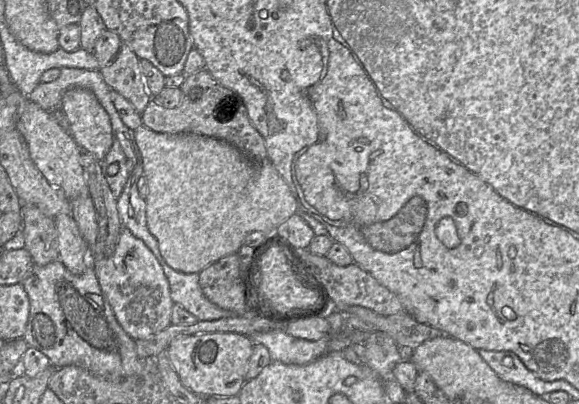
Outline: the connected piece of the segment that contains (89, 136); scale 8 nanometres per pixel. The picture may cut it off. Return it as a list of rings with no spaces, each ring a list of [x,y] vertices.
[[[71,88],[62,97],[61,110],[67,117],[69,132],[80,148],[91,153],[98,161],[103,159],[112,146],[114,133],[110,117],[96,96],[88,89]]]

